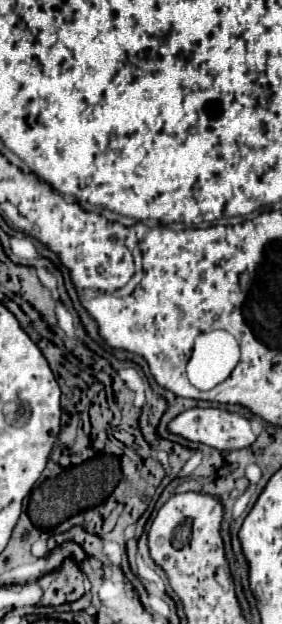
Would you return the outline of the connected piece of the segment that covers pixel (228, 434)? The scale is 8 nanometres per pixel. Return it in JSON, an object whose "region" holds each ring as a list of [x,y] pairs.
{"region":[[[191,408],[191,410],[185,410],[167,424],[167,430],[171,434],[177,434],[177,436],[185,438],[185,440],[207,444],[207,446],[213,446],[213,448],[221,451],[247,448],[255,442],[255,434],[253,434],[247,418],[243,418],[239,414],[233,414],[233,412],[227,412],[227,410],[219,410],[219,408]]]}

